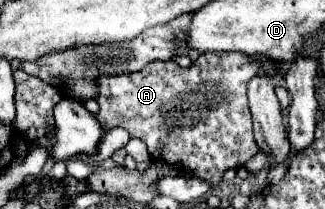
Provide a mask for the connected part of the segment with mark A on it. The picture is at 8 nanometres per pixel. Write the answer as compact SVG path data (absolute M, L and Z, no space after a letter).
M205 53L199 55L199 59L187 69L181 69L175 61L153 61L137 73L99 75L95 97L99 103L99 113L95 117L105 131L123 127L131 133L131 137L141 139L153 159L161 157L161 161L191 171L195 177L207 183L219 183L227 169L241 167L259 153L253 139L251 113L247 105L247 83L257 75L275 77L277 73L277 61L265 65L243 53Z

